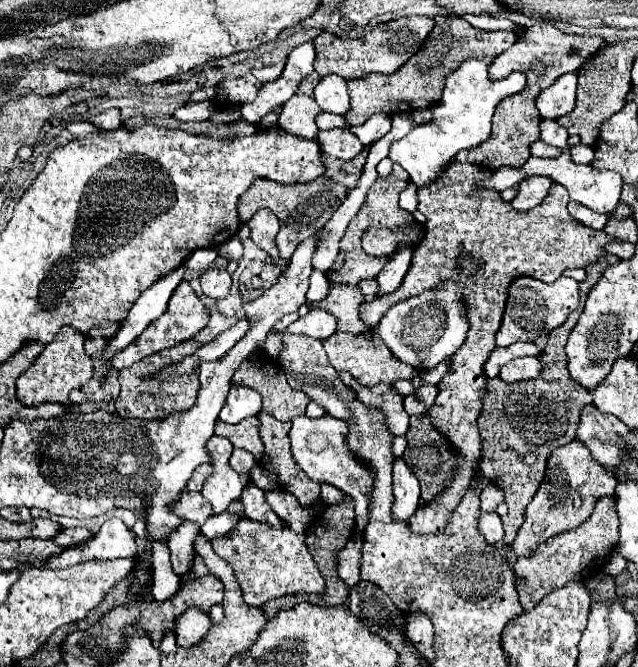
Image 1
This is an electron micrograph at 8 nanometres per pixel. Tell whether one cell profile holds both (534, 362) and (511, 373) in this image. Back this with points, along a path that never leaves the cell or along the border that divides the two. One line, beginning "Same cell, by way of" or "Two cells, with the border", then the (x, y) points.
Same cell, by way of (531, 366)

